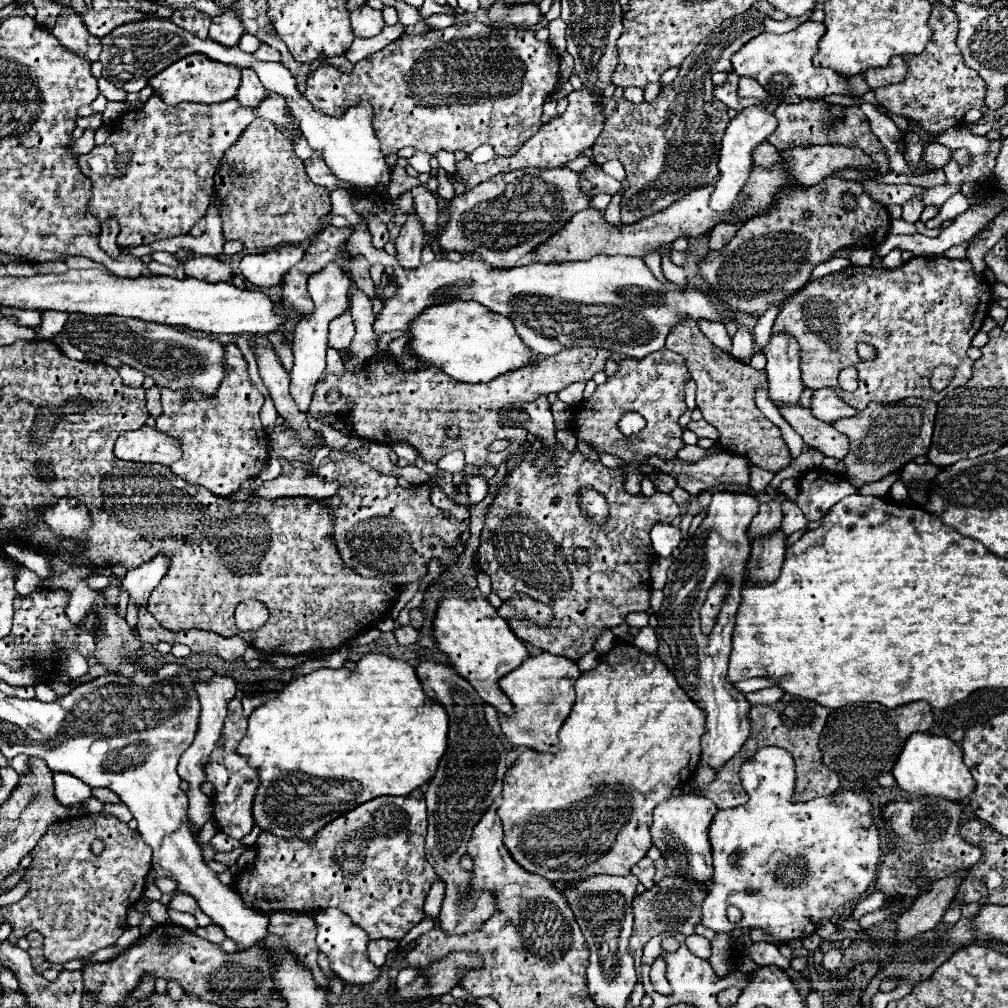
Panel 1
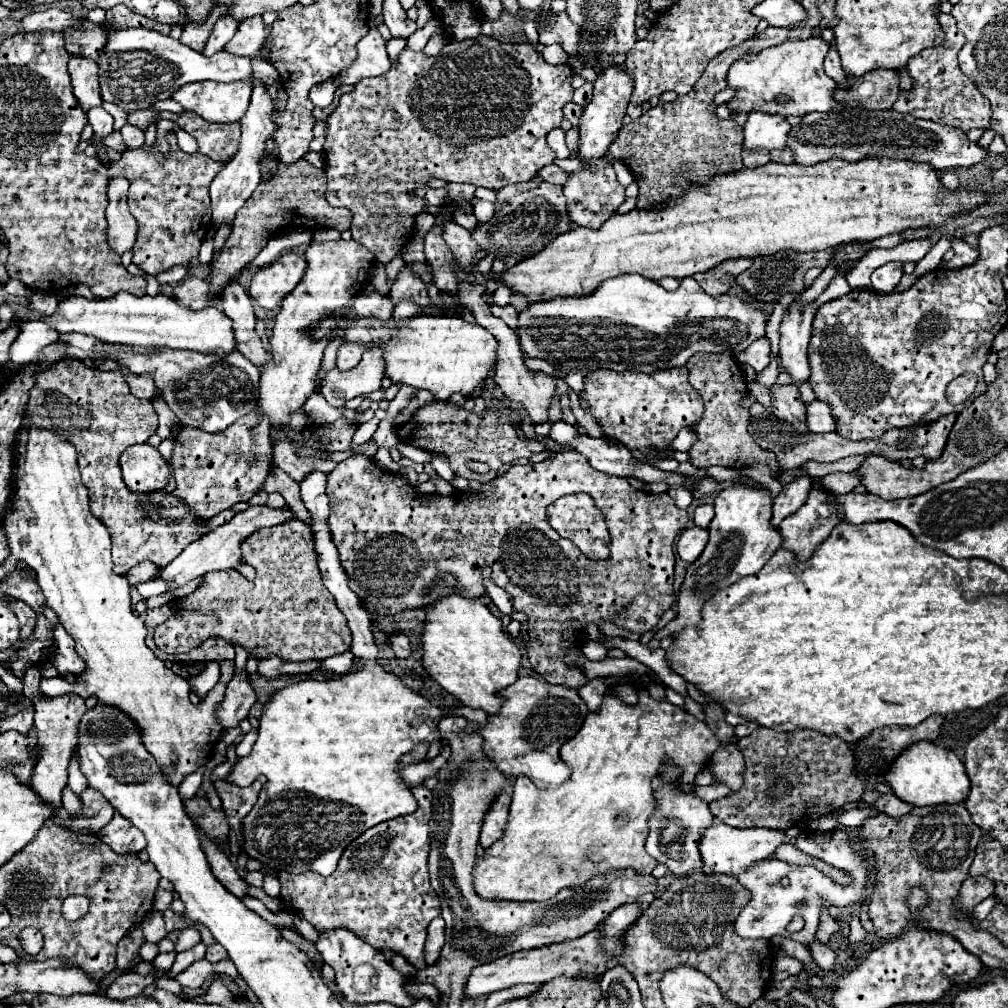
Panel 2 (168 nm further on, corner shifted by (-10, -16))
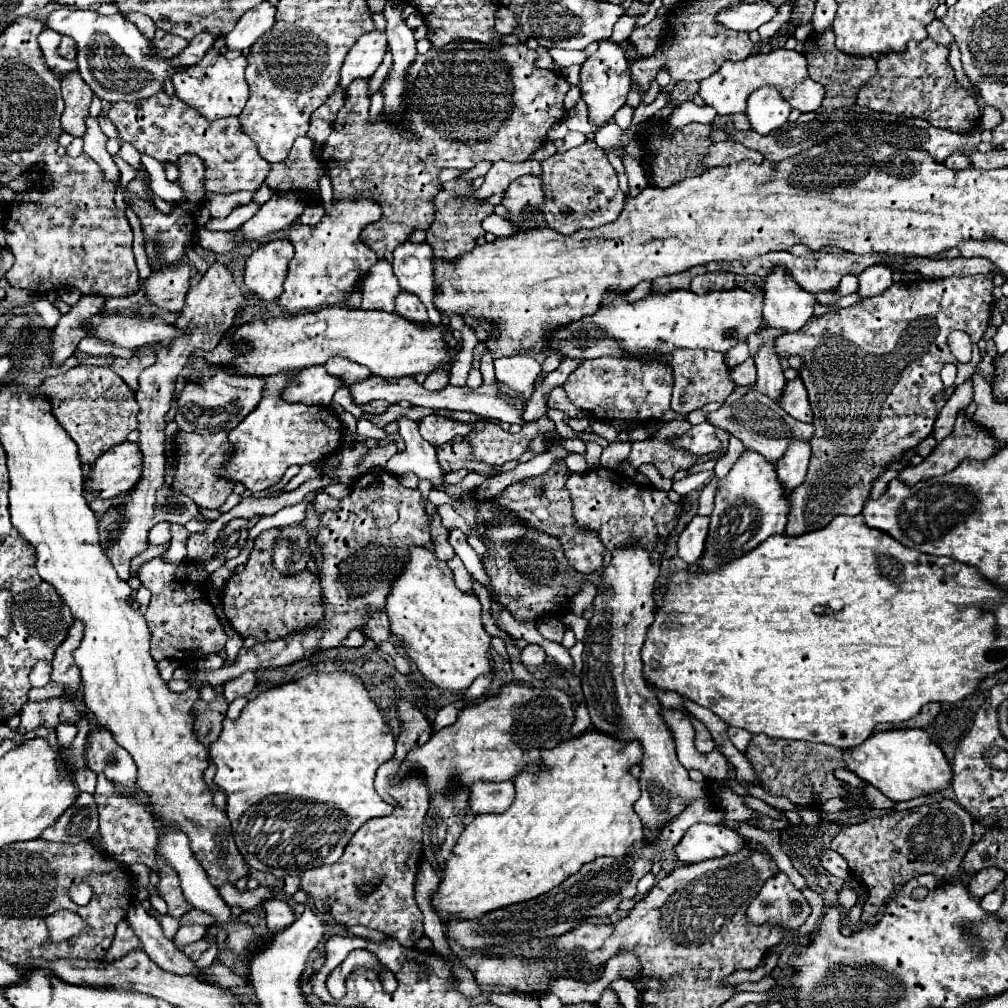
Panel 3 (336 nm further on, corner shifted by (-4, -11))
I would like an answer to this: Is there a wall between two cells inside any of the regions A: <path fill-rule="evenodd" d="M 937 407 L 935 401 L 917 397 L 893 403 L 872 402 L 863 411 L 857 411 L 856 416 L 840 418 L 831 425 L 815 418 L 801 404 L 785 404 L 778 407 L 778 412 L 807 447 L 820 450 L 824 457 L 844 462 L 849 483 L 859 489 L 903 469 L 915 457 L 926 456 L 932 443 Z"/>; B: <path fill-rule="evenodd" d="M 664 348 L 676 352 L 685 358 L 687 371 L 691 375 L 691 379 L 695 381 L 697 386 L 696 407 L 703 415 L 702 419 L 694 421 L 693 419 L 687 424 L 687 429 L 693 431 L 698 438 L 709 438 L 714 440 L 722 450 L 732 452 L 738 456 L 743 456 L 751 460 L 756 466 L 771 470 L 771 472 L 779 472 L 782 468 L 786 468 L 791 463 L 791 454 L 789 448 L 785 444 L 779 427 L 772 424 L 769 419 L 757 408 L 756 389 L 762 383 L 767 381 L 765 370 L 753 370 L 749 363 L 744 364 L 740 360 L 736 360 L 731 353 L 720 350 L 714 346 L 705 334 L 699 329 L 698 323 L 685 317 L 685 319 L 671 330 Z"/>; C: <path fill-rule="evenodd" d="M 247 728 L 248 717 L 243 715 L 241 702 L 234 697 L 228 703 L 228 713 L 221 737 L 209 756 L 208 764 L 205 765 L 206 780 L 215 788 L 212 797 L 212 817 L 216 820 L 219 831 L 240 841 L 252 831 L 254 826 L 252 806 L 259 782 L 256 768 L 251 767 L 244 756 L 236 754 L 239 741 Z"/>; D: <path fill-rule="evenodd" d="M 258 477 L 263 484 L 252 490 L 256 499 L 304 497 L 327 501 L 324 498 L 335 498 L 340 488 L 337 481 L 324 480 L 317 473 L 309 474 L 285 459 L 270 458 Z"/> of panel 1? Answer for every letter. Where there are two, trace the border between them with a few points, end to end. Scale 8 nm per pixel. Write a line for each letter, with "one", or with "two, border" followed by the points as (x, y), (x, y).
A: two, border (829, 425), (835, 427), (849, 442), (847, 455), (841, 460)
B: two, border (702, 418), (718, 431), (716, 442)
C: one
D: two, border (280, 460), (279, 463), (282, 468), (280, 472), (275, 477), (263, 481)

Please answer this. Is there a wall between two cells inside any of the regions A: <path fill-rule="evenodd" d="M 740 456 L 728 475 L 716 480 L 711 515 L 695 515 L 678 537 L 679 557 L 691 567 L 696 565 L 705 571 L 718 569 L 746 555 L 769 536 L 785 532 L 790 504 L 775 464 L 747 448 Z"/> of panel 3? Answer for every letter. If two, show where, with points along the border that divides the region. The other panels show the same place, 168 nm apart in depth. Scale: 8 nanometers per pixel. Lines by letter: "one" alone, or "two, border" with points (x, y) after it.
A: two, border (710, 516), (704, 550), (700, 559), (694, 564)

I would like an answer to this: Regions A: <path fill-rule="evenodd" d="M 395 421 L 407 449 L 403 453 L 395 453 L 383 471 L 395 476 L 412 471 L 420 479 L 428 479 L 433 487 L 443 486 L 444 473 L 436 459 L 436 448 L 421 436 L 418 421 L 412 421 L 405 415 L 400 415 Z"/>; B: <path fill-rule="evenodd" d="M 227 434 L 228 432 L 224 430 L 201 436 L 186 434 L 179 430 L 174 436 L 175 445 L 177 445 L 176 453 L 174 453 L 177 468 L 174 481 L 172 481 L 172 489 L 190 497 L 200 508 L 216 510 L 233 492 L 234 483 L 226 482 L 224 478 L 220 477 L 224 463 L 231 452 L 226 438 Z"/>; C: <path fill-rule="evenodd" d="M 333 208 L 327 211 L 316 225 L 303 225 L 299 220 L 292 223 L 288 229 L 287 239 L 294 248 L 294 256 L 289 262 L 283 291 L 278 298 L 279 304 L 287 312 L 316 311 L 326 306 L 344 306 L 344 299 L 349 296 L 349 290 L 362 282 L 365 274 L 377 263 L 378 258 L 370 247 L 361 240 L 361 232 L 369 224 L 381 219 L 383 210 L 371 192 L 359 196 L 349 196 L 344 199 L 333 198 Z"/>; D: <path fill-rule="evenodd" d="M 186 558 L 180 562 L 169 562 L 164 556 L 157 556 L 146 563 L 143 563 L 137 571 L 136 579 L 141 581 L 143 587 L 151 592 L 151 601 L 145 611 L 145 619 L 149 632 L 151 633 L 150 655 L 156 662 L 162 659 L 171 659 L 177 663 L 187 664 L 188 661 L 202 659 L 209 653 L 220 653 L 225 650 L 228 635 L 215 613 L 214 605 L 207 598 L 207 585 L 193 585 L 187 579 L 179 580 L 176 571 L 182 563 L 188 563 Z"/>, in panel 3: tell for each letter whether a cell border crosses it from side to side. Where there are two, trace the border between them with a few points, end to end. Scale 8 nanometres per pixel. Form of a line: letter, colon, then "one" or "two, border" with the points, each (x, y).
A: one
B: one
C: one
D: one

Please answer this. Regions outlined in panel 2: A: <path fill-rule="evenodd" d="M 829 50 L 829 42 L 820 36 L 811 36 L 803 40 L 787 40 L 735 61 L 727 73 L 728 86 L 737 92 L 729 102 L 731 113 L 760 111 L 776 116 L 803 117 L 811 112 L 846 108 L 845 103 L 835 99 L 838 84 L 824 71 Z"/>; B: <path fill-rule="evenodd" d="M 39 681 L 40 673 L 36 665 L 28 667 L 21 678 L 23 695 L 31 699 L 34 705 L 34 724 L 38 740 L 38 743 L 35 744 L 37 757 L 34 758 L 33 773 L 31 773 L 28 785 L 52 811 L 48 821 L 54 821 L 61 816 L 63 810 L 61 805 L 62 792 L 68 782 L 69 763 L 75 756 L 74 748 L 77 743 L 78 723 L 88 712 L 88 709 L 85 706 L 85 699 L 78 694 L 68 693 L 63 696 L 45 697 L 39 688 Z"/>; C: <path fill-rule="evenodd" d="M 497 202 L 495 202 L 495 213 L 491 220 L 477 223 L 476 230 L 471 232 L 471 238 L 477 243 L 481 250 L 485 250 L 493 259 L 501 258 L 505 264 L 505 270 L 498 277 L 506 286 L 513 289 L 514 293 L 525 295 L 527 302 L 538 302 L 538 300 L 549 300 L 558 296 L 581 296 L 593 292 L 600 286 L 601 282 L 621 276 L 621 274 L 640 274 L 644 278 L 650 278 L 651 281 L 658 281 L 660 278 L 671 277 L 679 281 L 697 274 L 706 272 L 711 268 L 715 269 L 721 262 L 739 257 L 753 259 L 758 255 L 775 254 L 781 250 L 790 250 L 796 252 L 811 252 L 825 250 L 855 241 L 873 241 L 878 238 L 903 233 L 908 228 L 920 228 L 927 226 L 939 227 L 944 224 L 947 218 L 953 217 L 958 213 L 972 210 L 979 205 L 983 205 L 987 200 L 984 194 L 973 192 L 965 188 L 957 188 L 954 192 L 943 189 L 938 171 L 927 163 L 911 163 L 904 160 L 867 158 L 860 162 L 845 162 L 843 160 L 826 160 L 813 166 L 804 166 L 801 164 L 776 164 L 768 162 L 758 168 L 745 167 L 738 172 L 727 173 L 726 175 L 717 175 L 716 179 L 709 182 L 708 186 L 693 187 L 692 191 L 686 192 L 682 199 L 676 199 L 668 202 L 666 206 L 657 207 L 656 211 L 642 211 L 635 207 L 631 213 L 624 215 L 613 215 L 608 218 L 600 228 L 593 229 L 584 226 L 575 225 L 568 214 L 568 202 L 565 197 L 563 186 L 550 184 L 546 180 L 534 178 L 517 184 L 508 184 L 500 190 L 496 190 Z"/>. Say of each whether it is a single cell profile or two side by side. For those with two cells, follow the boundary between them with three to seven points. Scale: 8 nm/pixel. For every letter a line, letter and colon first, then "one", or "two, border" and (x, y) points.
A: one
B: one
C: two, border (576, 226), (556, 237), (540, 251), (506, 269)

